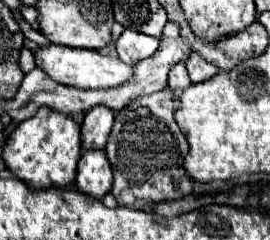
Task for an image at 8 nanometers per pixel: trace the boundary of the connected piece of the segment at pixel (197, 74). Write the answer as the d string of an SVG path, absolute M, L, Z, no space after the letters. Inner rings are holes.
M191 53L189 55L189 59L187 59L187 71L189 71L189 77L191 77L191 81L193 83L201 83L203 79L209 79L211 75L217 75L219 73L219 69L213 65L213 63L209 63L209 61L205 61L199 53Z

